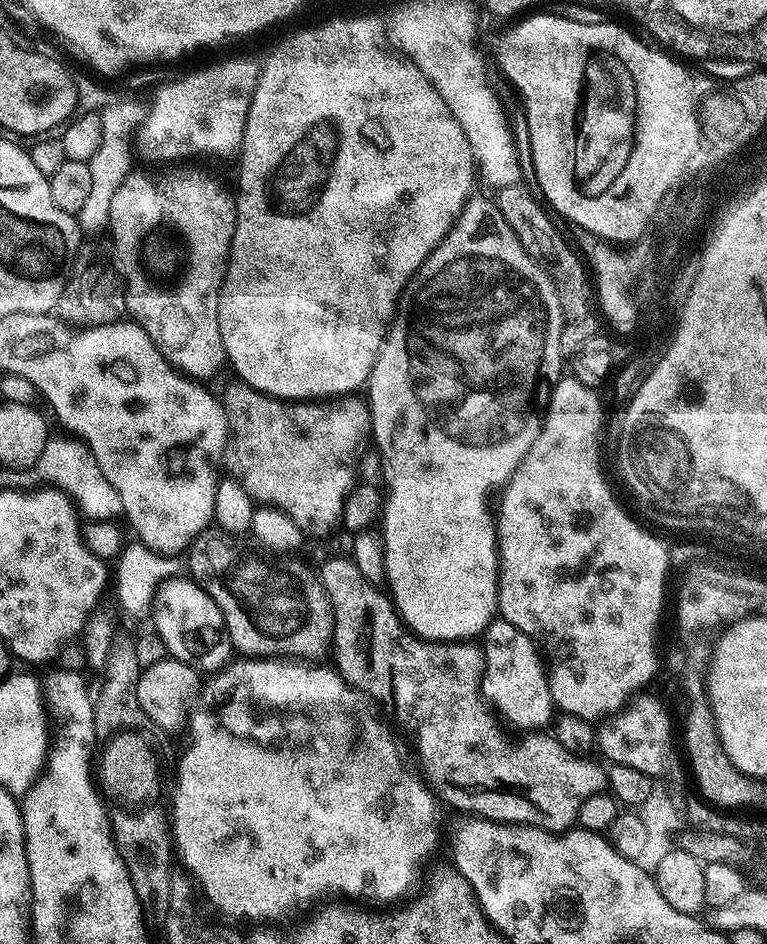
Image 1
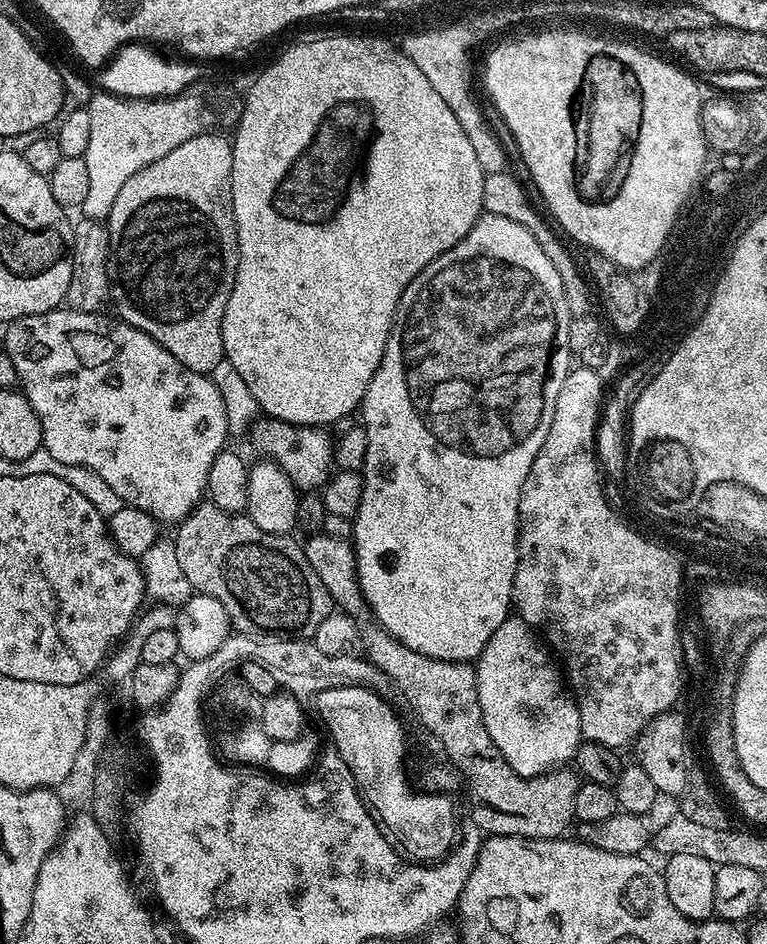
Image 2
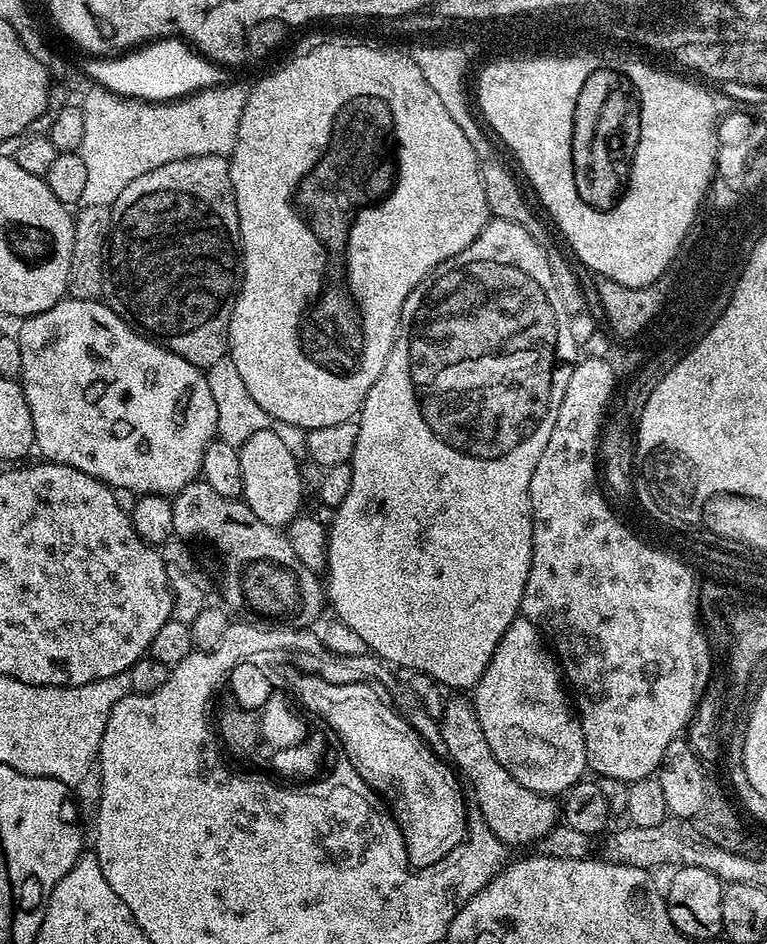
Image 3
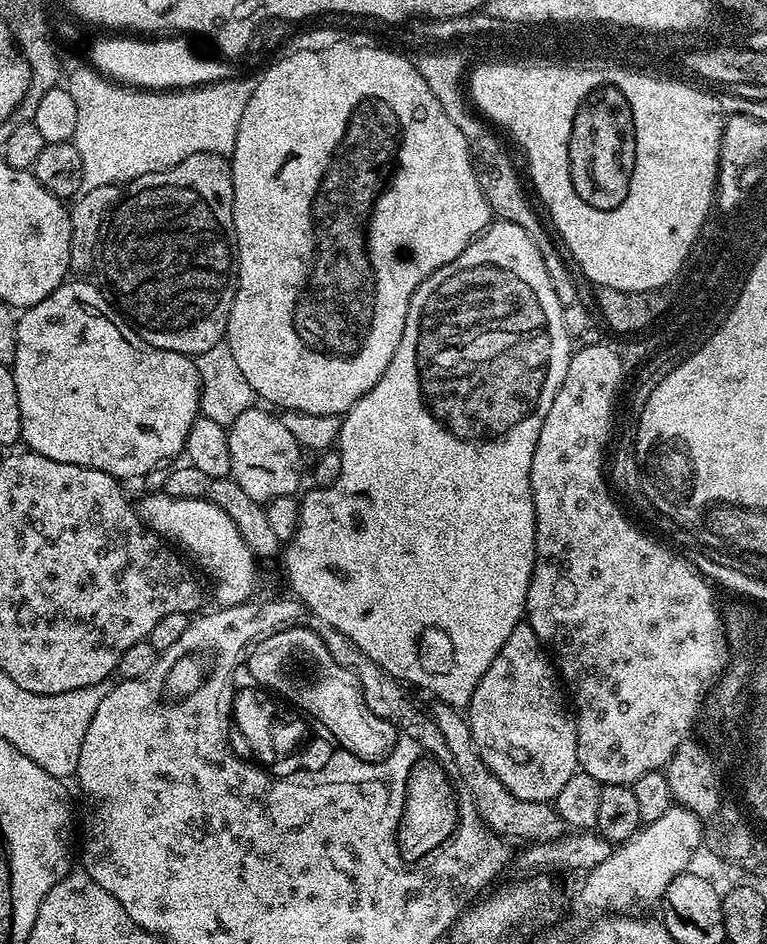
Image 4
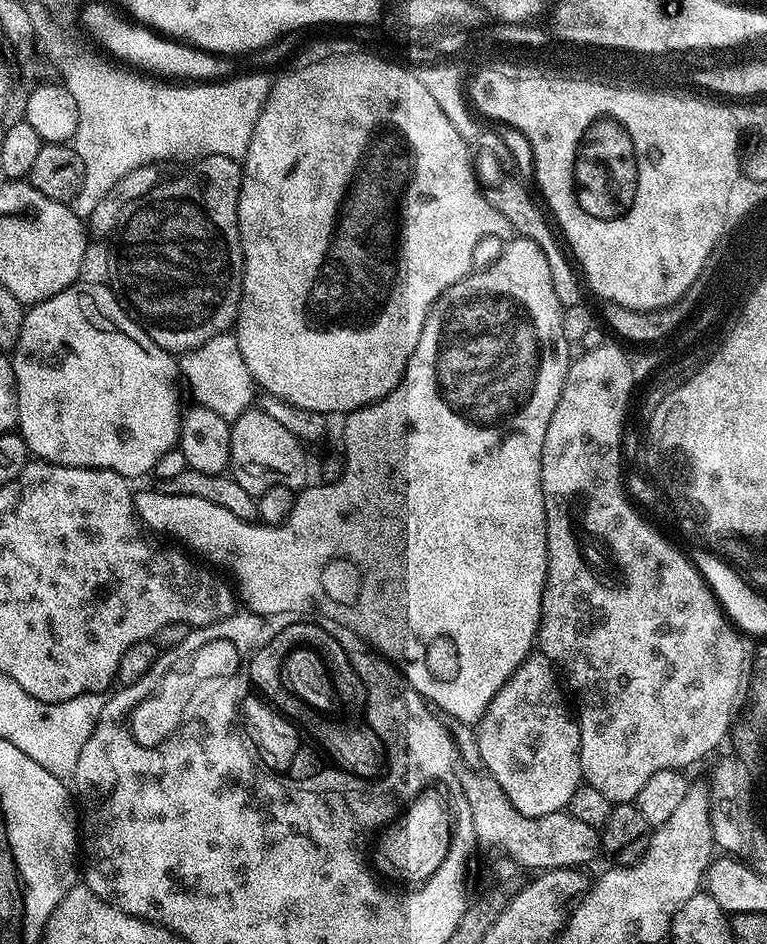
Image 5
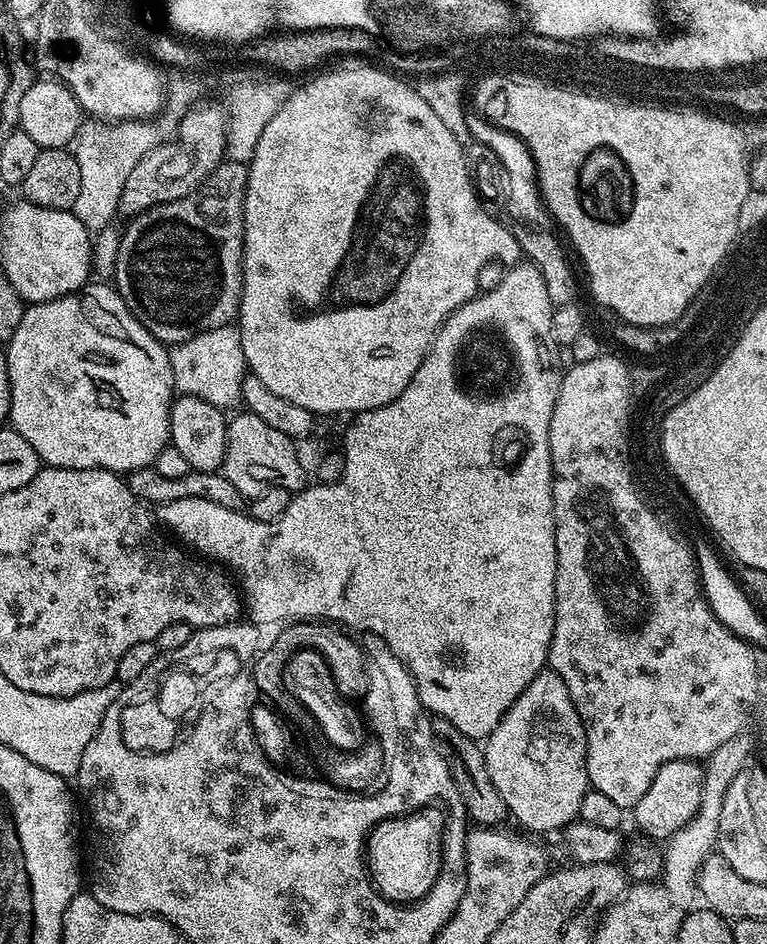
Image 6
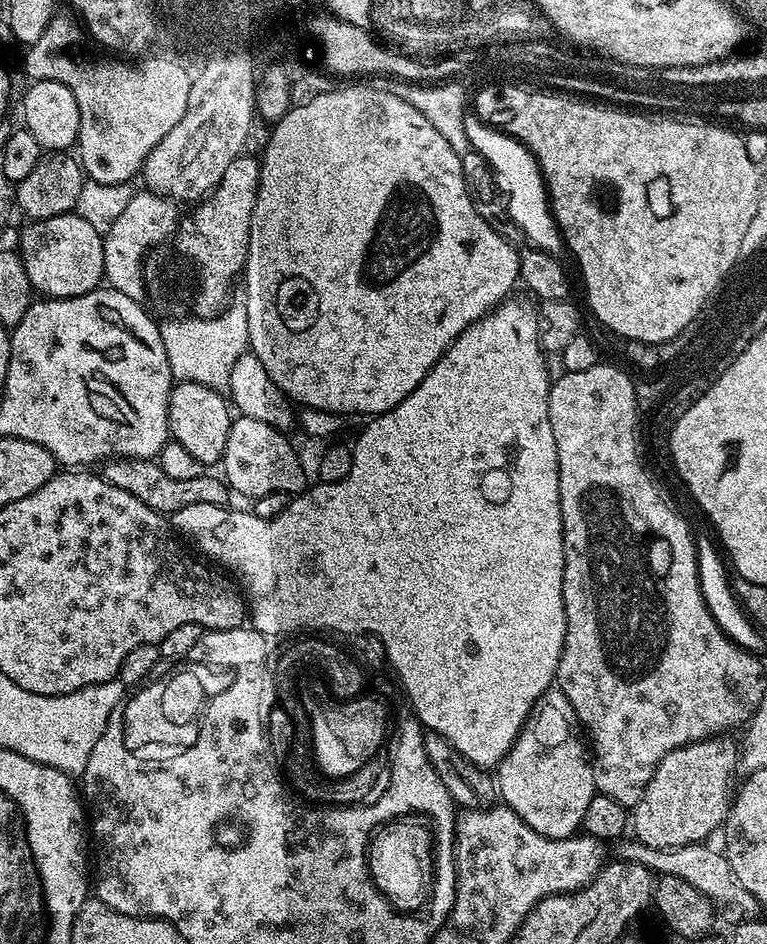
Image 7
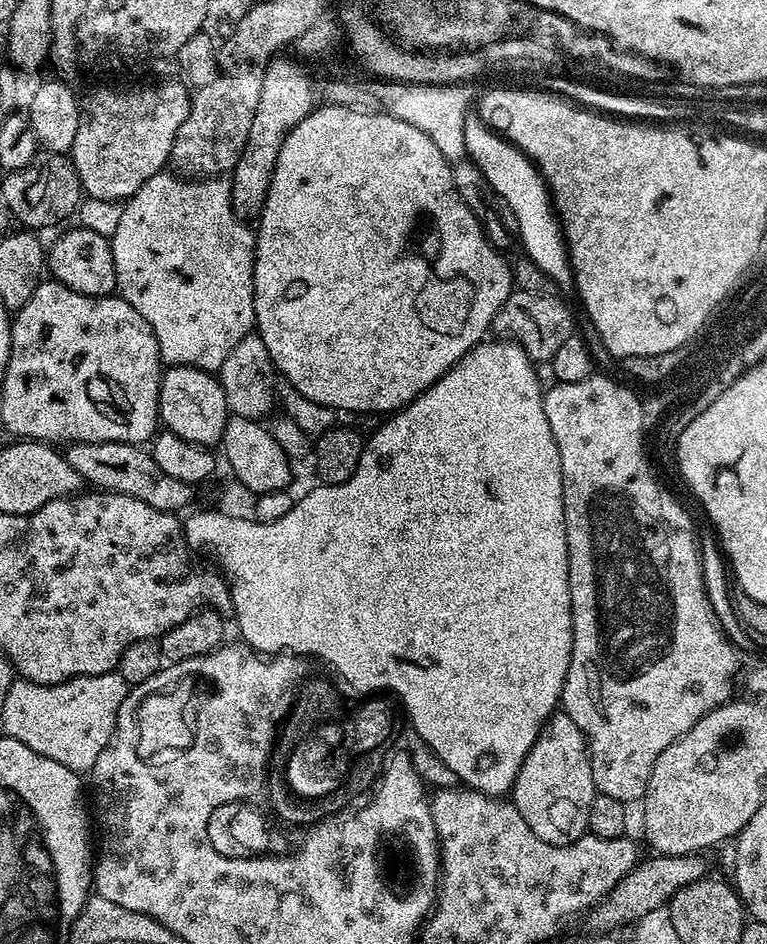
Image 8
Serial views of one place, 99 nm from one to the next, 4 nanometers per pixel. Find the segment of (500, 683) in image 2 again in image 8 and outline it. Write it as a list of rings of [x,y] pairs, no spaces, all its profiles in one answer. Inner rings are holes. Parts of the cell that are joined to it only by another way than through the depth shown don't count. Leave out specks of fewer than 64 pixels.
[[[557,711],[526,754],[512,784],[511,803],[538,838],[551,844],[572,844],[588,832],[590,802],[597,795],[588,738],[574,718]]]

